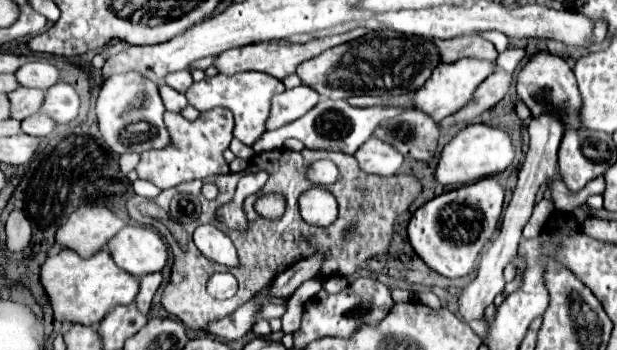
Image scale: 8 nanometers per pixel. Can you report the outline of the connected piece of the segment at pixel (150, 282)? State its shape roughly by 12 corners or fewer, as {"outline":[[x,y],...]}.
{"outline":[[162,274],[140,276],[136,306],[148,314],[152,296],[156,294]]}

